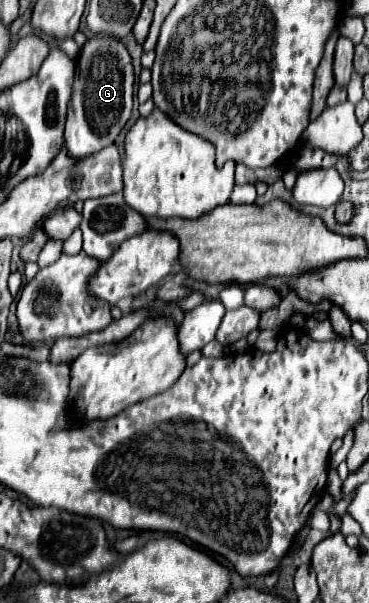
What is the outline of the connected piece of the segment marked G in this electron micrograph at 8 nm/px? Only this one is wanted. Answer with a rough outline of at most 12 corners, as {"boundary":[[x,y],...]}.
{"boundary":[[117,38],[77,56],[65,146],[83,158],[131,116],[135,72]]}

